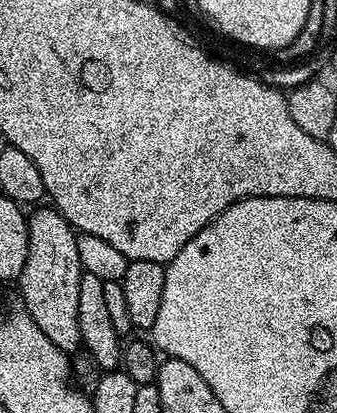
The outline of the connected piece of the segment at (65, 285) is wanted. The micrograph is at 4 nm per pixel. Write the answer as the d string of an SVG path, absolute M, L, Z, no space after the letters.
M38 205L33 208L34 212L29 212L28 215L28 261L24 261L24 269L22 275L16 281L16 287L22 290L22 303L21 306L32 317L32 321L36 321L36 325L44 333L44 337L48 337L48 341L52 341L52 345L56 345L56 349L67 353L74 353L82 347L82 338L80 337L80 313L77 307L80 306L80 281L83 277L83 269L80 265L80 253L76 253L76 245L78 244L78 235L76 234L70 222L63 217L52 205Z

